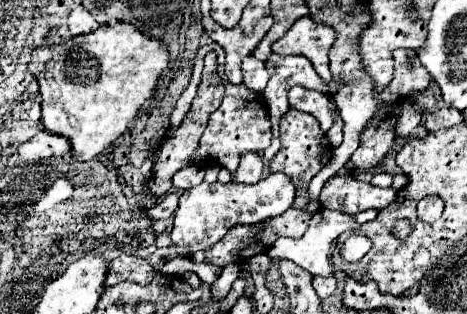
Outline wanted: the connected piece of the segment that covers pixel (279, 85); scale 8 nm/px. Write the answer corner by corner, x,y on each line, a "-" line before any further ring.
272,54
270,60
266,61
266,70
270,72
270,82
264,90
264,102
268,106
268,112
270,112
270,120
272,120
272,144
262,152
266,160
270,160
272,156
276,156
276,152
280,150
280,138
278,138
278,122
282,118
282,114
290,108
288,104
288,90
292,86
304,86
304,88
314,88
314,90
320,90
320,92
326,92
326,94
334,94
338,90
338,82
334,82
332,86
332,92
328,86
324,86
324,82
320,80
320,76
316,74
312,62
308,62
308,58
304,56
280,56
280,54

